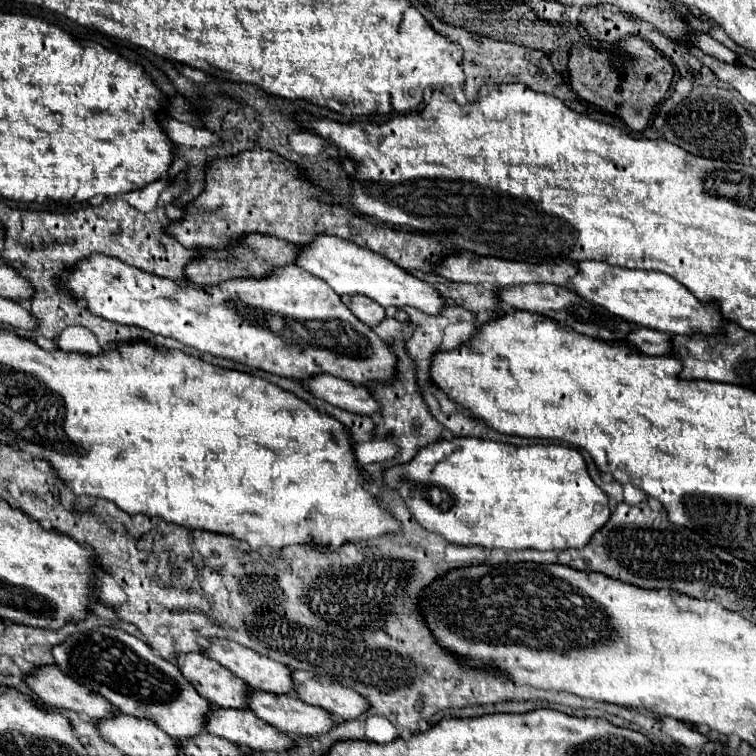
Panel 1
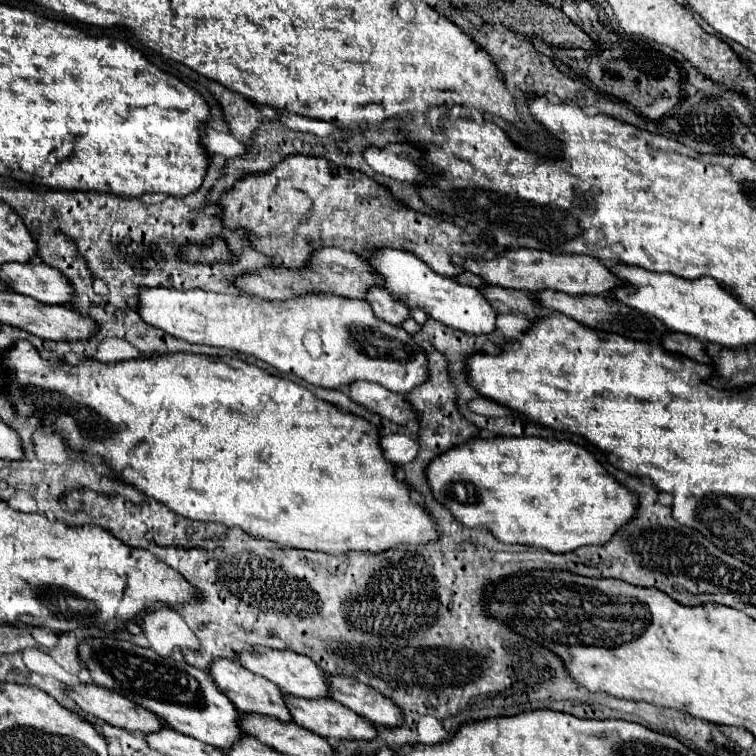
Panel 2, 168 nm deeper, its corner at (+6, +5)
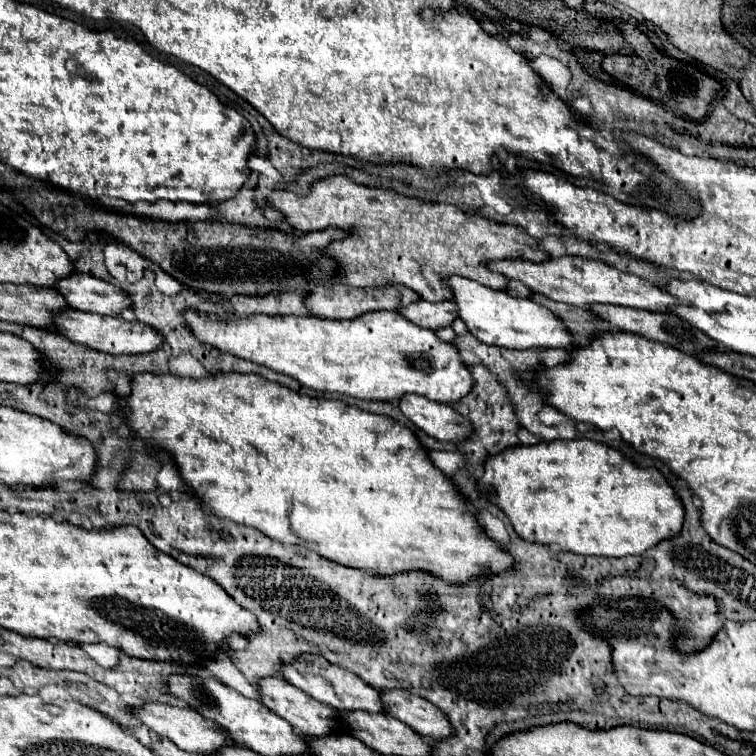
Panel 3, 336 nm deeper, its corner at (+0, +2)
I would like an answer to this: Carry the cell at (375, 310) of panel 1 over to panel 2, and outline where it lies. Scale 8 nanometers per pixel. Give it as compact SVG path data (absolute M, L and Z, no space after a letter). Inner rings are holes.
M370 287L366 291L366 301L374 315L390 325L402 325L402 321L408 319L408 307L404 307L404 303L396 303L382 287Z

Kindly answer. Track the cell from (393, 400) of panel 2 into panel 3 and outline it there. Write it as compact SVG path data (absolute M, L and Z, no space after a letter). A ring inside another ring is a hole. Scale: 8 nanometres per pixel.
M408 394L398 404L408 420L412 420L420 430L436 440L444 442L462 442L470 438L470 422L458 414L448 404L432 402L424 396Z

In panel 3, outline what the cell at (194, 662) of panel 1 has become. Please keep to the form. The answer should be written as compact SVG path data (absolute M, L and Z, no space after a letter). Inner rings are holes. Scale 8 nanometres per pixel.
M264 678L264 680L260 680L260 694L262 694L262 704L264 706L278 712L282 718L286 718L296 730L302 730L302 734L306 734L306 736L320 738L320 736L332 734L340 728L340 712L338 710L334 710L328 704L322 704L322 702L314 700L312 696L298 690L290 682L284 682L280 678Z

